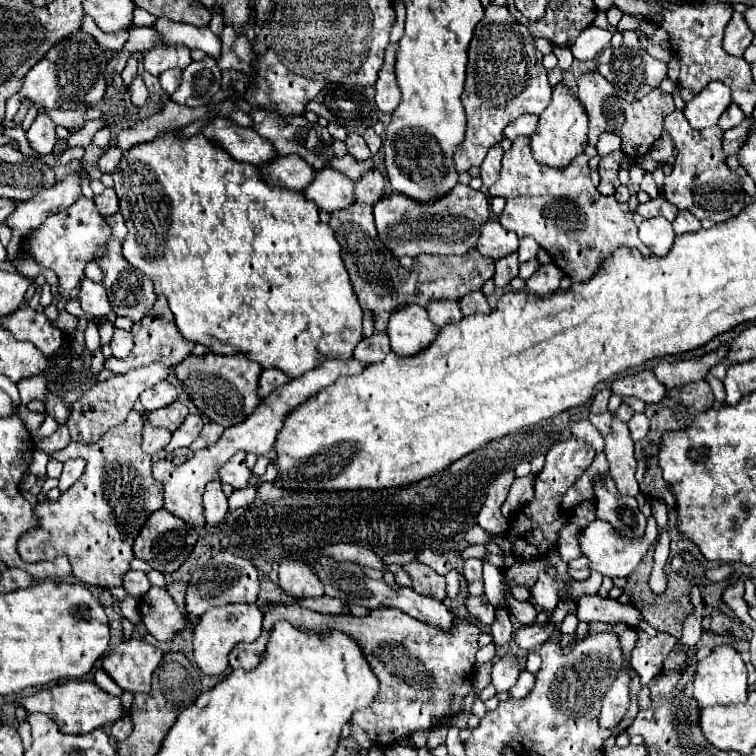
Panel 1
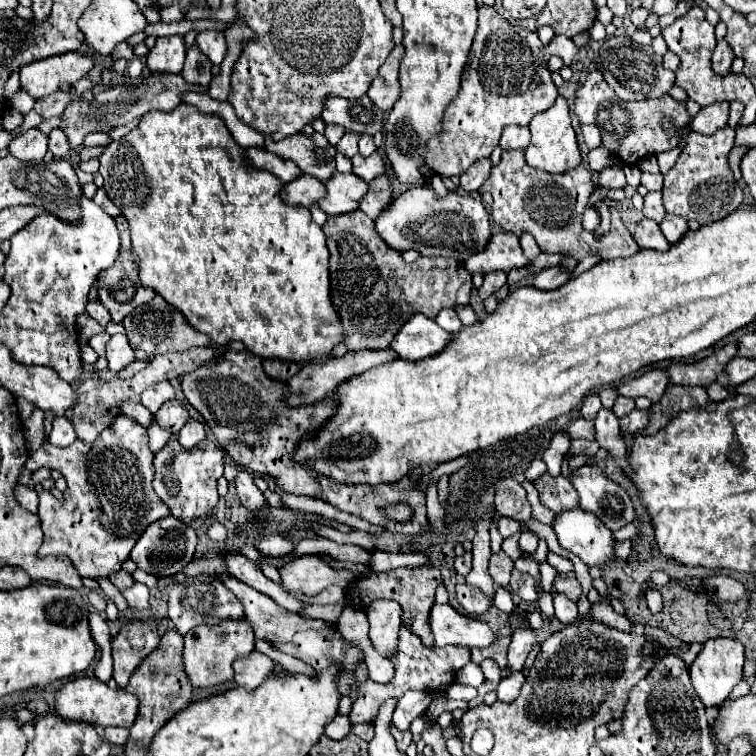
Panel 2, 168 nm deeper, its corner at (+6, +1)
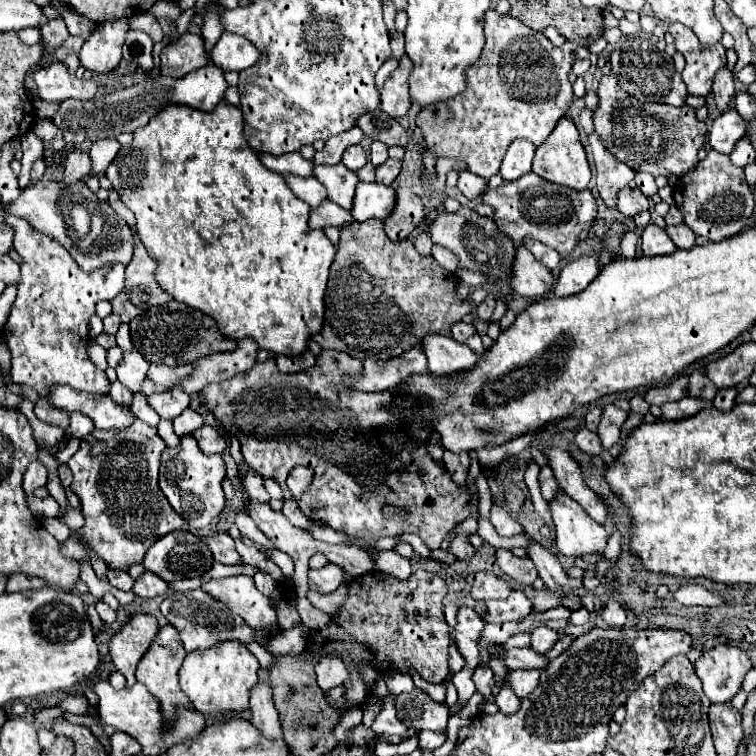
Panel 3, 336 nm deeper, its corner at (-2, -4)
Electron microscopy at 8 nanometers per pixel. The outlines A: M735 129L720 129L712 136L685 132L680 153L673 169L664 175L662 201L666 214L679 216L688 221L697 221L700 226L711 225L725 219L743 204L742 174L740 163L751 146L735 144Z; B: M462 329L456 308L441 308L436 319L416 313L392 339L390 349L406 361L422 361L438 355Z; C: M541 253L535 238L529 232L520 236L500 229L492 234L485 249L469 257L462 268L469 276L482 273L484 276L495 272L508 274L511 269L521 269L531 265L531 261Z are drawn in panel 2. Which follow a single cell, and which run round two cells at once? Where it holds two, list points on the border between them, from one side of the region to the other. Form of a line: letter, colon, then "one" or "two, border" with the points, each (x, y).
A: two, border (735, 145), (728, 153), (727, 163), (734, 178), (740, 183)
B: two, border (434, 319), (440, 326), (454, 335)
C: two, border (519, 236), (519, 246), (522, 253), (530, 261)

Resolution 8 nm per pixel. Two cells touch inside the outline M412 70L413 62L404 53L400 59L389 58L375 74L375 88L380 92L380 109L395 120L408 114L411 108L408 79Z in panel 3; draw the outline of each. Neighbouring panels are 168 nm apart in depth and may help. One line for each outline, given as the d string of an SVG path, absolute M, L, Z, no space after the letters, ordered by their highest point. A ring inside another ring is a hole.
M404 53L400 56L398 66L385 80L383 90L380 92L380 109L395 120L408 114L412 105L408 91L408 79L413 70L413 62Z
M394 57L389 58L384 64L382 64L381 68L377 70L377 74L375 74L375 88L381 92L383 89L383 84L385 80L390 76L396 68L398 68L399 59Z

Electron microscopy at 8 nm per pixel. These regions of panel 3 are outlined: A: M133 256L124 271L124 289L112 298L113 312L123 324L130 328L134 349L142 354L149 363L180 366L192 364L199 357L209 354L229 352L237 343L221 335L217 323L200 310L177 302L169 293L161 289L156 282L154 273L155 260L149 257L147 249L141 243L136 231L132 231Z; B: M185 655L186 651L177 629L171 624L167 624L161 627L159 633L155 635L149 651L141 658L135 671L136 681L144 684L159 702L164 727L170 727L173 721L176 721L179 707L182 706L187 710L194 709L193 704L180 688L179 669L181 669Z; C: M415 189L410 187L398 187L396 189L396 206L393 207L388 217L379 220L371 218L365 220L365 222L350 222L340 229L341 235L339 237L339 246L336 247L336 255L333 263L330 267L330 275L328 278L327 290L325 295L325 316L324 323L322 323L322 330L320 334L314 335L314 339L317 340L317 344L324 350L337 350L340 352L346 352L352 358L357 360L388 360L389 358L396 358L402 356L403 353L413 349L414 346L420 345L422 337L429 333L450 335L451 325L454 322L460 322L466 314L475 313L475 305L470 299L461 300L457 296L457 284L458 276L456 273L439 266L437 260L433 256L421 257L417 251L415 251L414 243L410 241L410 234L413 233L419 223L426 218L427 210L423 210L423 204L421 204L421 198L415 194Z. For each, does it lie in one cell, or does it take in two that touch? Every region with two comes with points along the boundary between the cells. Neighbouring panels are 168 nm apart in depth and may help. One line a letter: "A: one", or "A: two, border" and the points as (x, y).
A: two, border (172, 299), (164, 304), (149, 307), (136, 315), (128, 325)
B: one
C: two, border (382, 220), (384, 232), (390, 239), (409, 239)

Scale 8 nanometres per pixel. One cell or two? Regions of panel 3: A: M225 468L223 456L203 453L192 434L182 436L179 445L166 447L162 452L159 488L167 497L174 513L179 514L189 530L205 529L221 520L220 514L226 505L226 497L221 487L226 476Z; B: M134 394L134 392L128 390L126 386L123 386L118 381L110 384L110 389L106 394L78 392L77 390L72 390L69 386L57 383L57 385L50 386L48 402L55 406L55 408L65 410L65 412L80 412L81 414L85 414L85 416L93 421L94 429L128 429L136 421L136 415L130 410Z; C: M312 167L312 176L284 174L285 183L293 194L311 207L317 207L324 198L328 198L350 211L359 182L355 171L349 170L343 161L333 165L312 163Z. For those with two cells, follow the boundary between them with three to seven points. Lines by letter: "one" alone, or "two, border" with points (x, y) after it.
A: one
B: two, border (108, 393), (114, 401), (129, 409)
C: two, border (312, 176), (324, 187), (328, 197)

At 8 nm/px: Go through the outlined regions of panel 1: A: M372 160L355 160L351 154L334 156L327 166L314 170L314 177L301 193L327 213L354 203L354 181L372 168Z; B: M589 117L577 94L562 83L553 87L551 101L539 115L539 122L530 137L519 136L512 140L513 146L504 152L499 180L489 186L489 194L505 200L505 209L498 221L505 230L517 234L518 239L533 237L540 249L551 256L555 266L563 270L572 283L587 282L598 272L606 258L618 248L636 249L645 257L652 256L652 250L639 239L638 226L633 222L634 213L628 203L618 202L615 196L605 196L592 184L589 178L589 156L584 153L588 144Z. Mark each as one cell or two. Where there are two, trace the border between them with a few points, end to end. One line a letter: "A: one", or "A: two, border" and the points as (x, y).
A: two, border (327, 165), (340, 172), (353, 181)
B: two, border (529, 137), (532, 155), (546, 165), (563, 166), (579, 153), (583, 153)

